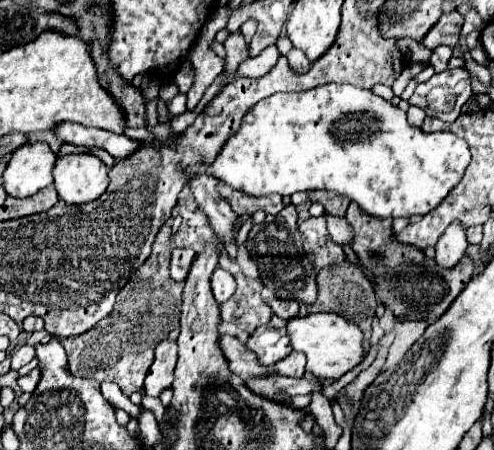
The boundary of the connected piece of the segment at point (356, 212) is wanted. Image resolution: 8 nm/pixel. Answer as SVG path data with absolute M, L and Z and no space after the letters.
M355 203L349 205L345 217L355 231L351 247L357 253L359 261L375 273L375 295L387 309L393 311L395 317L419 321L431 321L435 317L441 317L449 309L449 303L453 303L453 299L463 291L463 287L469 283L473 275L475 265L467 255L453 271L443 271L433 261L427 261L425 253L417 251L415 247L395 243L391 219L377 219L373 215L361 213L359 205Z

